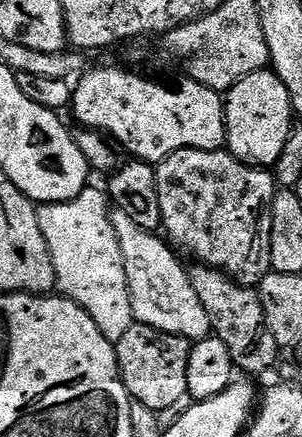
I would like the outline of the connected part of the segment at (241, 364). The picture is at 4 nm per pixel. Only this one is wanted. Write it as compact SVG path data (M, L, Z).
M203 265L193 266L188 279L194 285L194 293L198 293L198 301L202 301L202 309L206 309L206 317L210 317L212 335L230 349L233 368L248 375L266 374L282 355L282 349L266 325L266 309L262 309L259 290L243 287L224 272Z

